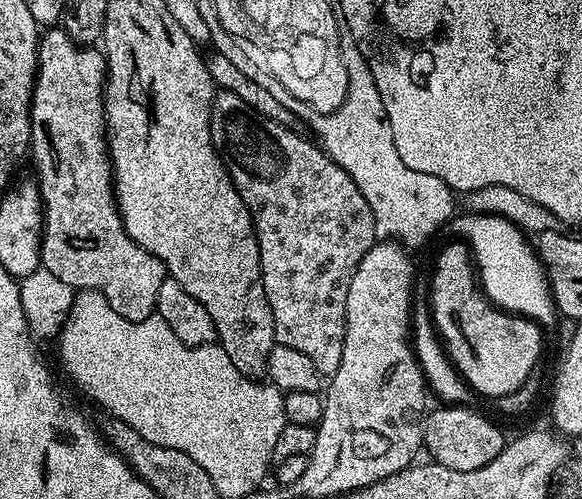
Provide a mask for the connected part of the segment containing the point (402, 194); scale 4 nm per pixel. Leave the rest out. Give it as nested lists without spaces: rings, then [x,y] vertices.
[[[340,33],[339,53],[342,54],[347,69],[347,95],[341,108],[337,108],[332,114],[318,115],[319,123],[316,124],[315,130],[323,137],[322,145],[331,155],[331,159],[351,177],[353,184],[357,184],[361,196],[365,196],[373,212],[376,235],[383,240],[394,240],[404,248],[419,246],[422,242],[429,241],[431,234],[438,232],[439,226],[446,227],[452,221],[457,210],[456,195],[451,187],[446,186],[437,176],[413,172],[413,168],[409,168],[405,160],[401,160],[397,144],[393,140],[393,128],[387,119],[385,104],[381,104],[381,92],[377,92],[377,80],[373,80],[373,72],[369,72],[369,64],[361,56],[351,34]]]

